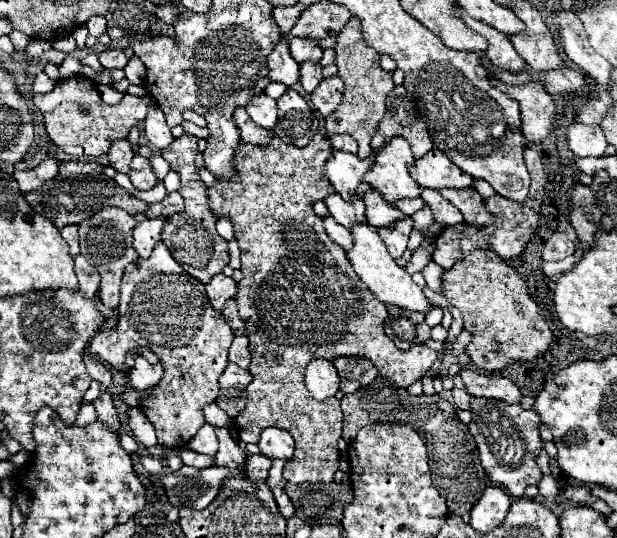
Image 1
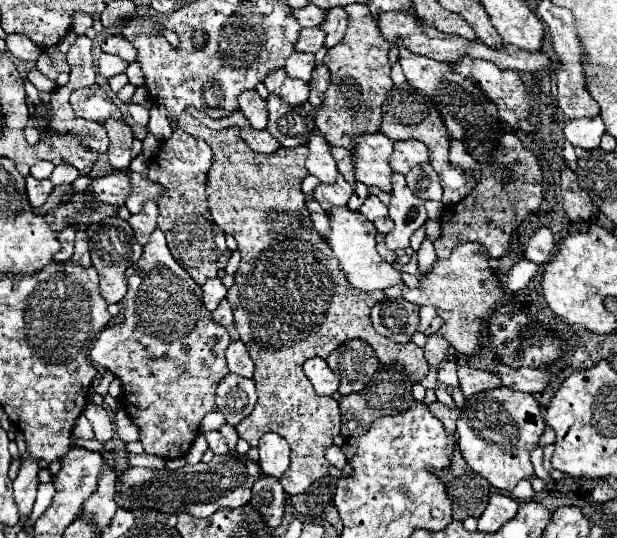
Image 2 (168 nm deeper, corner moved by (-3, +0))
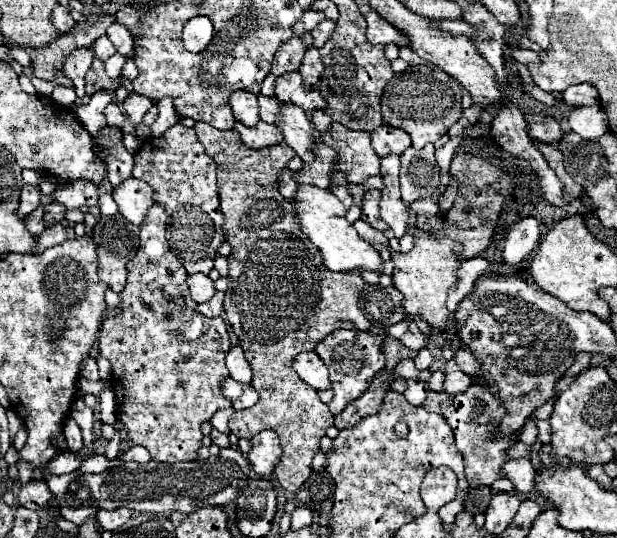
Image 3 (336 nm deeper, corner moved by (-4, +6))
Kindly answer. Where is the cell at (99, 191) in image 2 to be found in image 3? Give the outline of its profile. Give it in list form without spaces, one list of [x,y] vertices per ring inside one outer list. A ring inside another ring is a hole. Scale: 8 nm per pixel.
[[[74,180],[66,184],[62,190],[54,190],[56,202],[62,202],[68,210],[88,210],[98,204],[98,186],[90,180]]]

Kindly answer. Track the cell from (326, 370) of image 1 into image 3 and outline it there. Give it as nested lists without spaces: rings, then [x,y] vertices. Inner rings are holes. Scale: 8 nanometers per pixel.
[[[302,352],[302,354],[298,354],[294,358],[294,370],[306,384],[314,386],[316,390],[332,388],[328,368],[324,366],[324,362],[320,360],[320,356],[316,352]]]

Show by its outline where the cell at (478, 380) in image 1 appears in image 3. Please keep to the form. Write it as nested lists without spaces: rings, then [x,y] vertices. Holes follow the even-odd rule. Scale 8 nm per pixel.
[[[454,358],[446,362],[446,370],[444,372],[446,372],[446,392],[448,394],[460,394],[460,392],[468,390],[468,386],[472,386],[472,382],[474,382],[472,376],[464,374],[458,368],[458,364],[456,364]]]

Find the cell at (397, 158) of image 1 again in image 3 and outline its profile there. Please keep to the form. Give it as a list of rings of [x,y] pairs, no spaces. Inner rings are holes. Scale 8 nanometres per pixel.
[[[332,124],[332,130],[322,140],[338,152],[338,170],[348,174],[352,184],[380,174],[380,156],[374,152],[370,132],[348,130],[342,124]]]

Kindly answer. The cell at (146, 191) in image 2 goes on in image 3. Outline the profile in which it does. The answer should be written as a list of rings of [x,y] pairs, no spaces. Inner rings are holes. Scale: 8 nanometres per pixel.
[[[114,126],[104,128],[102,134],[94,138],[96,154],[100,154],[100,158],[106,162],[108,180],[112,188],[118,188],[124,180],[132,178],[132,170],[134,170],[134,156],[124,148],[120,138],[122,138],[122,132],[120,128],[114,128]]]

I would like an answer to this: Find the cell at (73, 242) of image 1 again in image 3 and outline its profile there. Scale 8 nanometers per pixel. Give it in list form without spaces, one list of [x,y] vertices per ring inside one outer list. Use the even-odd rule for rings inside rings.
[[[54,224],[38,236],[38,252],[44,252],[52,246],[62,244],[62,242],[66,242],[66,228],[62,224]]]

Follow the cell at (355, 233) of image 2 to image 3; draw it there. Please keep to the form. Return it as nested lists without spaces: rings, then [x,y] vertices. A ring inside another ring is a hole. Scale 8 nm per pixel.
[[[300,186],[300,198],[294,202],[298,218],[300,218],[300,228],[304,234],[322,250],[324,266],[328,266],[332,272],[350,272],[350,270],[368,270],[382,274],[382,256],[374,250],[374,246],[366,240],[362,240],[354,228],[346,220],[346,208],[344,204],[330,192],[318,186]]]

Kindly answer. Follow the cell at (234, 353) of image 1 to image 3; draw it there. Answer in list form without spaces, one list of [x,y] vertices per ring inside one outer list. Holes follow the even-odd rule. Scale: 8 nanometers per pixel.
[[[240,346],[230,348],[230,352],[226,354],[226,366],[228,366],[232,378],[236,378],[238,382],[250,384],[252,370],[250,370],[250,364],[248,364],[248,360],[244,356],[244,350]]]

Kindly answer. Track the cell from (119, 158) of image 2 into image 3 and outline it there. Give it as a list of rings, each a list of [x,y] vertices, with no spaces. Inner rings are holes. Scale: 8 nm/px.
[[[108,104],[108,106],[106,106],[106,120],[108,120],[110,126],[120,128],[120,126],[124,124],[126,116],[124,116],[124,112],[118,108],[118,104]]]

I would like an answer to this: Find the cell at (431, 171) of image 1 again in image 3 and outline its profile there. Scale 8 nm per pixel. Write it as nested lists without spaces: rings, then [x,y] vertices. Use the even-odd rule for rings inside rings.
[[[380,126],[372,132],[372,148],[376,150],[378,156],[388,156],[388,154],[400,156],[410,146],[412,146],[410,134],[400,128]]]

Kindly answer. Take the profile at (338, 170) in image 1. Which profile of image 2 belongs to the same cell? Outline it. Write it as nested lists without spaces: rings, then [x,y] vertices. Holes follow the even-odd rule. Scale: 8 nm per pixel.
[[[311,134],[311,140],[307,140],[307,160],[305,160],[305,168],[309,174],[317,176],[321,182],[325,184],[333,184],[337,178],[337,164],[329,152],[329,144],[327,140],[323,140],[321,134]]]

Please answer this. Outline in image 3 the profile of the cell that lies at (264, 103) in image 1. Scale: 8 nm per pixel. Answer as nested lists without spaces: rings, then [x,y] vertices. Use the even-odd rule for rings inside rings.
[[[236,90],[230,96],[230,108],[234,112],[234,118],[246,126],[256,126],[260,122],[258,114],[258,96],[246,90]]]

